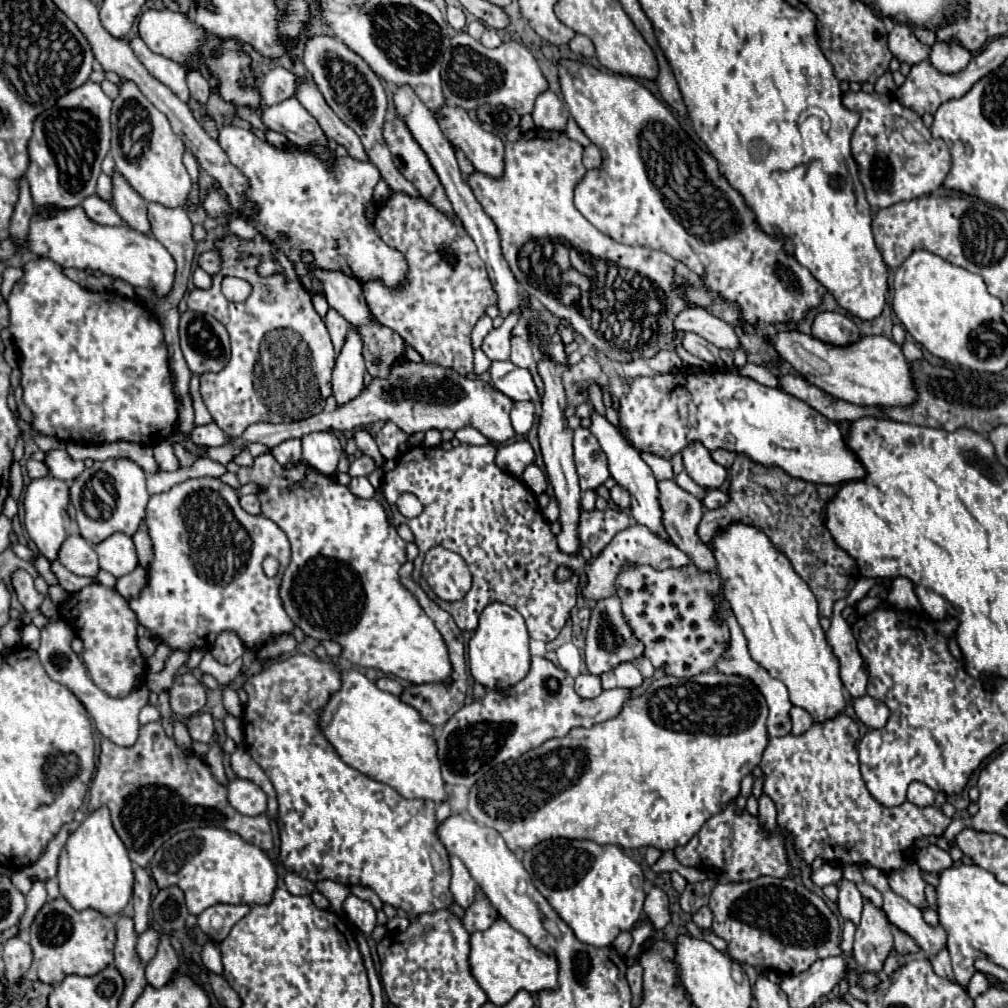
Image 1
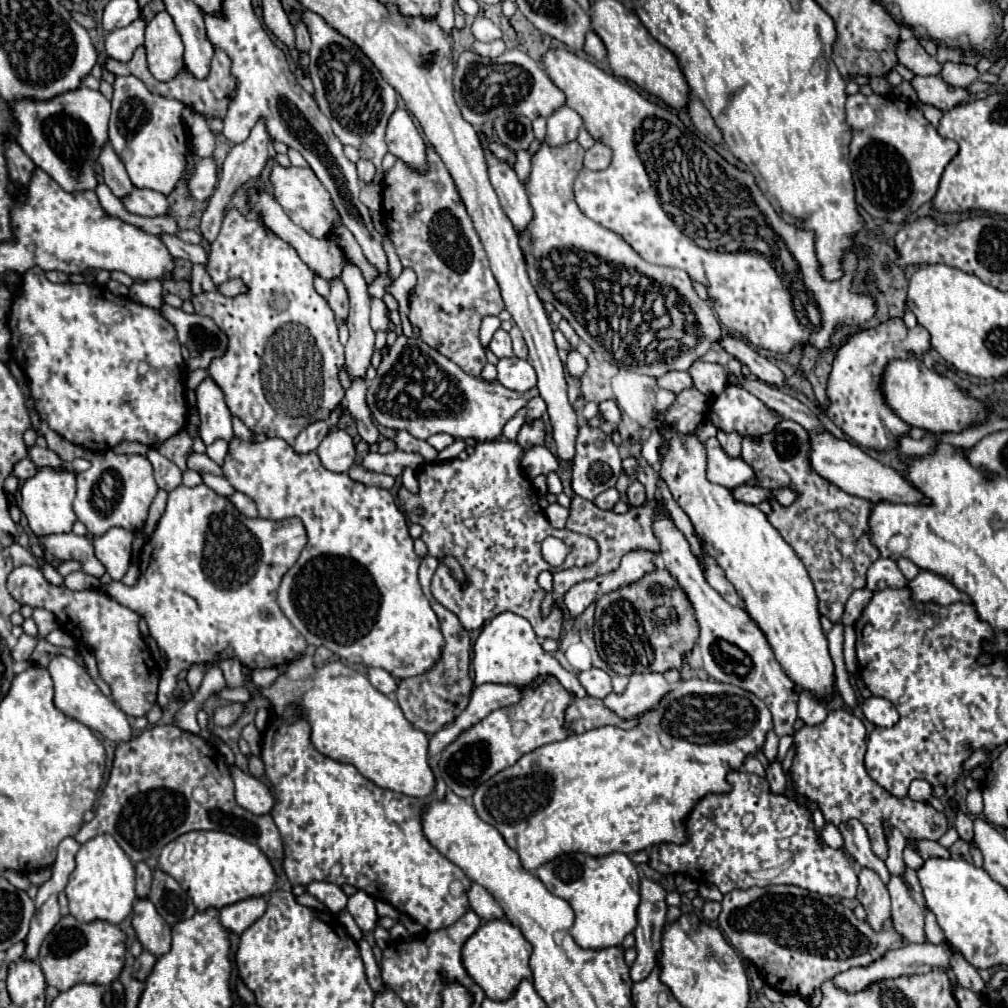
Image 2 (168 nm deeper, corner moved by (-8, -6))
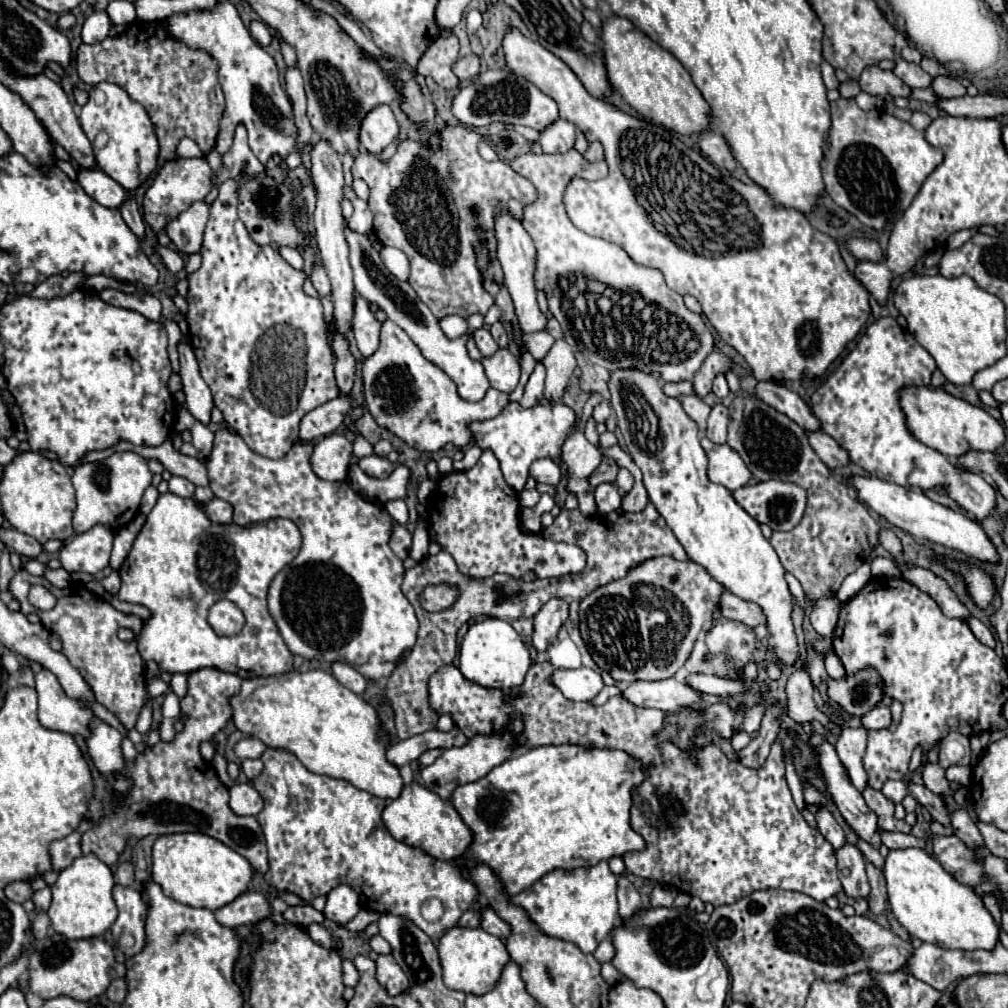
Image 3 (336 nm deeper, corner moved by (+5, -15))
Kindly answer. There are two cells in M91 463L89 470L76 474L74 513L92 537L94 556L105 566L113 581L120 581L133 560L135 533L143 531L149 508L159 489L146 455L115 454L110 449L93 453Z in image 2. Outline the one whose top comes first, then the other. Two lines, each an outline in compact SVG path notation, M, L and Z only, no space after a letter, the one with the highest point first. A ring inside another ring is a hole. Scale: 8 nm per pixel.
M113 450L93 453L89 470L76 474L77 491L73 502L77 520L87 528L90 537L102 536L114 527L141 532L149 508L159 492L153 467L146 455L115 454Z
M114 527L102 536L92 537L94 556L103 564L113 581L122 580L133 560L132 542L135 532Z

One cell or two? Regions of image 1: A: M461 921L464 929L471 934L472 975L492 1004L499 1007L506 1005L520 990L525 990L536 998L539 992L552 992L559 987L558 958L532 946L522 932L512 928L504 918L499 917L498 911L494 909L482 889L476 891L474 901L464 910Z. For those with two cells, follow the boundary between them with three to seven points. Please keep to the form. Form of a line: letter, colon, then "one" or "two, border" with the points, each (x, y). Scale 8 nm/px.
A: two, border (498, 916), (485, 929), (470, 933)

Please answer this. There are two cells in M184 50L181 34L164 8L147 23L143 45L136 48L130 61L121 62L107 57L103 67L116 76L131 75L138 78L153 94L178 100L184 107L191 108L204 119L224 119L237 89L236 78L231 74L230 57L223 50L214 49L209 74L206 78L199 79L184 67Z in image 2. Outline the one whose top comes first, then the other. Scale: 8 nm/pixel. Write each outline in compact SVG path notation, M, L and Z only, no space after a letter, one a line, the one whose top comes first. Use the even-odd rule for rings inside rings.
M165 8L147 23L143 45L148 69L157 80L169 82L181 73L185 48L173 18Z
M140 45L136 48L132 59L127 62L121 62L112 57L107 57L103 67L115 74L116 76L131 75L141 82L144 82L146 88L153 92L153 94L164 96L164 98L178 100L184 104L184 107L191 108L196 114L200 114L204 119L224 119L231 101L235 89L237 89L237 81L231 74L231 60L230 57L220 49L214 49L214 55L210 61L209 74L206 78L199 79L194 77L188 69L182 68L181 73L177 74L177 77L172 78L169 82L162 82L157 80L153 74L150 73L147 65L146 49L144 45Z

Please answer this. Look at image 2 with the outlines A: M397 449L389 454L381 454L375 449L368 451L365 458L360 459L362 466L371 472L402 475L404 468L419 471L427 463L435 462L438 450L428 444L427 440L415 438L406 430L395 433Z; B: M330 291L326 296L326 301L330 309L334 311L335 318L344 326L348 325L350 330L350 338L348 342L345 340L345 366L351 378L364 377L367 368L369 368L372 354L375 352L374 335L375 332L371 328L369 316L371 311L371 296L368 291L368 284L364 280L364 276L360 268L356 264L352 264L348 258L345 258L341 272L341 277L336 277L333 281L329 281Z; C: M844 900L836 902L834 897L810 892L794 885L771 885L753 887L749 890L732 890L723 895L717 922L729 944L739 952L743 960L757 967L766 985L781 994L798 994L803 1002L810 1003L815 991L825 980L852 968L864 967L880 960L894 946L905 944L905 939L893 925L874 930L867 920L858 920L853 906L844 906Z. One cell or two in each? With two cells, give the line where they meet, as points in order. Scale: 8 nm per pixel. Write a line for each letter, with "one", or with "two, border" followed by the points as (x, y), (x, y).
A: two, border (396, 449), (418, 453), (426, 463)
B: two, border (341, 277), (340, 280), (345, 287), (348, 299), (348, 312), (346, 319), (342, 322)
C: one

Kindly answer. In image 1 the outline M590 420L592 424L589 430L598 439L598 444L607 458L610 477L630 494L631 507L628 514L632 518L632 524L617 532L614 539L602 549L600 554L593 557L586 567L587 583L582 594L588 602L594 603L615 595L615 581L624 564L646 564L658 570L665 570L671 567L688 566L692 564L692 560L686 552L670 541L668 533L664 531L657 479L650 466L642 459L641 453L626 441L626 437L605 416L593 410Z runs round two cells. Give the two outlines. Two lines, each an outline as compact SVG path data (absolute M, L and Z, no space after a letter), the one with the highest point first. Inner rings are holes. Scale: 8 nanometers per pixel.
M593 410L590 420L592 420L592 424L590 424L589 430L598 439L598 444L600 444L600 448L607 458L610 477L615 480L618 486L622 486L630 494L631 507L629 508L628 514L630 514L632 522L643 524L643 526L655 532L655 535L669 539L668 533L664 531L662 524L662 509L660 509L659 504L657 479L654 477L652 469L644 462L641 453L626 441L626 437L605 416Z
M632 522L628 528L617 532L617 535L602 549L602 552L588 563L585 571L587 583L582 591L585 599L594 603L597 600L615 595L616 578L622 571L624 564L627 563L646 564L658 570L665 570L671 567L688 566L692 564L692 560L686 552L680 550L670 539L655 535L655 532L652 532L650 528L643 526L643 524Z

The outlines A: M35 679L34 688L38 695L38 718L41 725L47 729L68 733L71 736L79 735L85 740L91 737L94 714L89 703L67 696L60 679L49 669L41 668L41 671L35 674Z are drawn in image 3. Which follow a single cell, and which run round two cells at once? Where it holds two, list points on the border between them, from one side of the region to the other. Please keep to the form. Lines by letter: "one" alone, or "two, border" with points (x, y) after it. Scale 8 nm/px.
A: one

